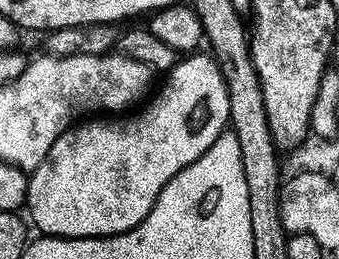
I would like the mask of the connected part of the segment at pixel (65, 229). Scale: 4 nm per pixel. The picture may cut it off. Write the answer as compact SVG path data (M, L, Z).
M191 53L186 57L180 58L175 66L166 72L164 79L167 80L164 81L163 88L156 93L155 100L140 115L133 116L131 120L123 119L120 123L87 123L91 121L83 121L78 125L68 127L65 133L61 133L61 137L57 137L57 141L53 141L53 145L49 149L45 161L41 161L41 165L37 165L34 171L30 172L27 180L25 211L31 214L32 220L30 219L30 222L33 224L33 227L33 222L35 222L35 227L39 230L39 233L47 237L58 237L61 239L96 239L97 237L120 235L126 231L131 231L147 216L149 209L153 209L153 205L157 201L161 189L165 189L168 181L178 171L185 169L190 163L199 159L224 134L225 128L228 126L231 118L229 93L227 92L227 83L223 80L223 72L219 70L218 63L215 62L210 54Z

